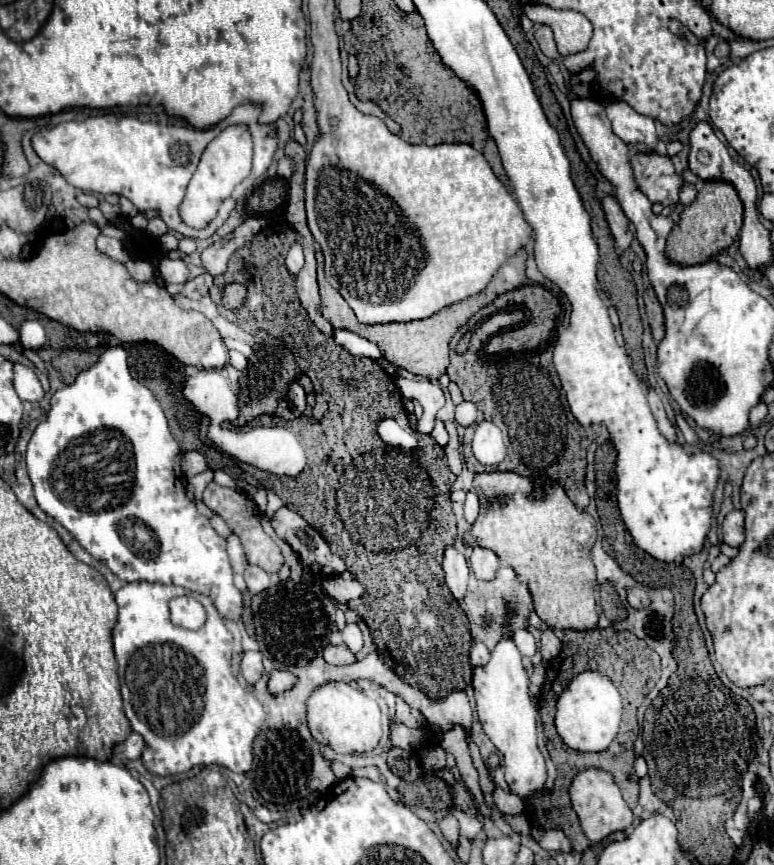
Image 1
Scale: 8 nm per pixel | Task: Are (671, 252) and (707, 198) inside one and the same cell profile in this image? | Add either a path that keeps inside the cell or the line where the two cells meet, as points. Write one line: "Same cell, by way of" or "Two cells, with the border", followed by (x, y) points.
Same cell, by way of (689, 223)

